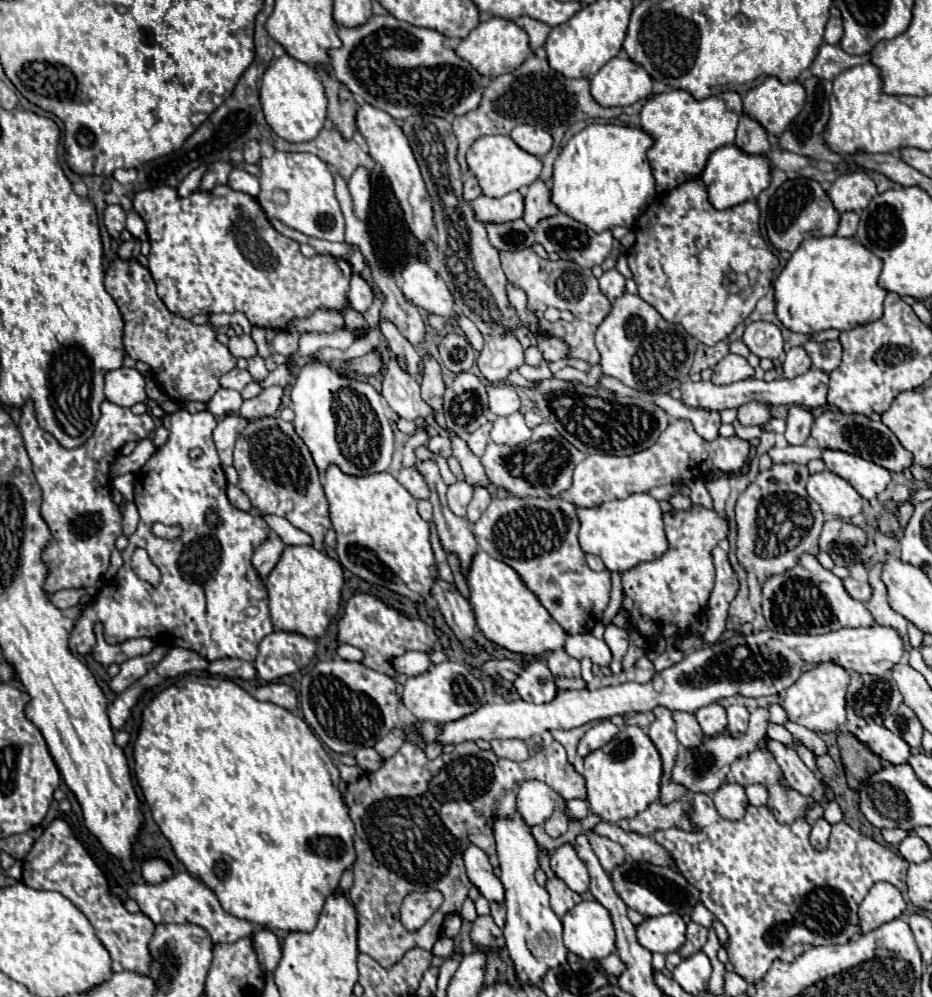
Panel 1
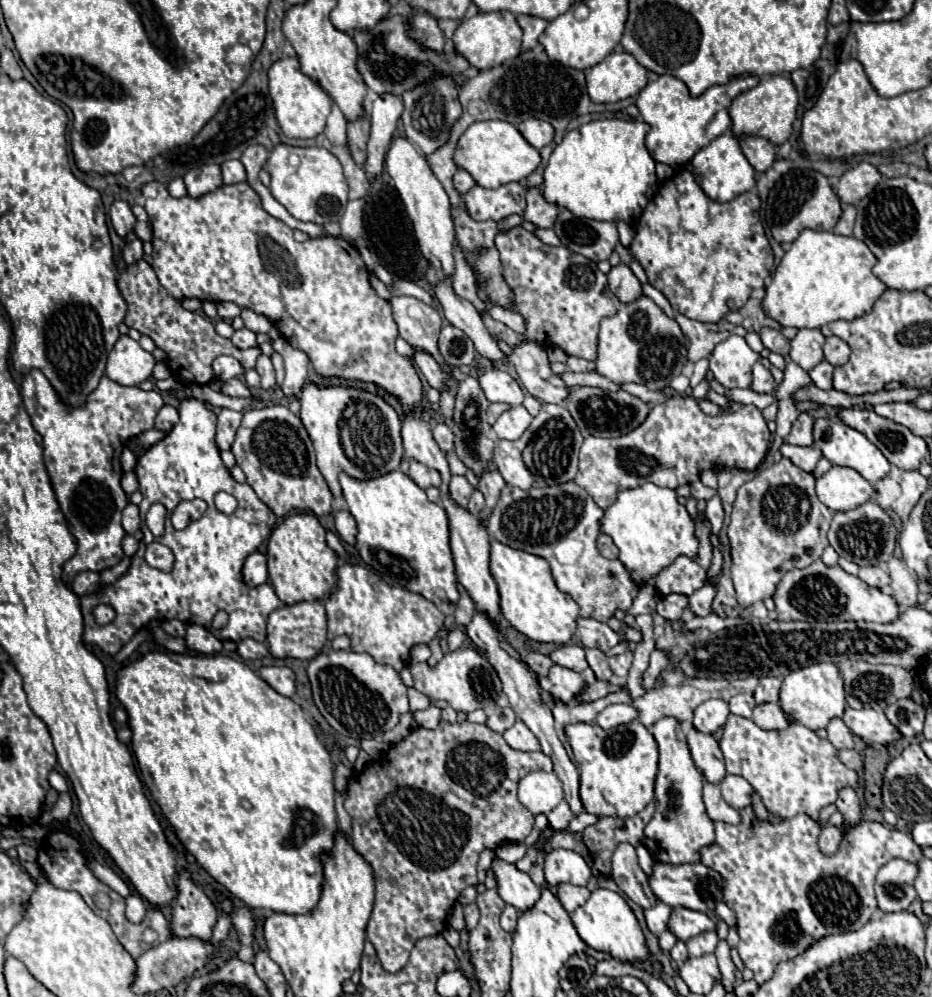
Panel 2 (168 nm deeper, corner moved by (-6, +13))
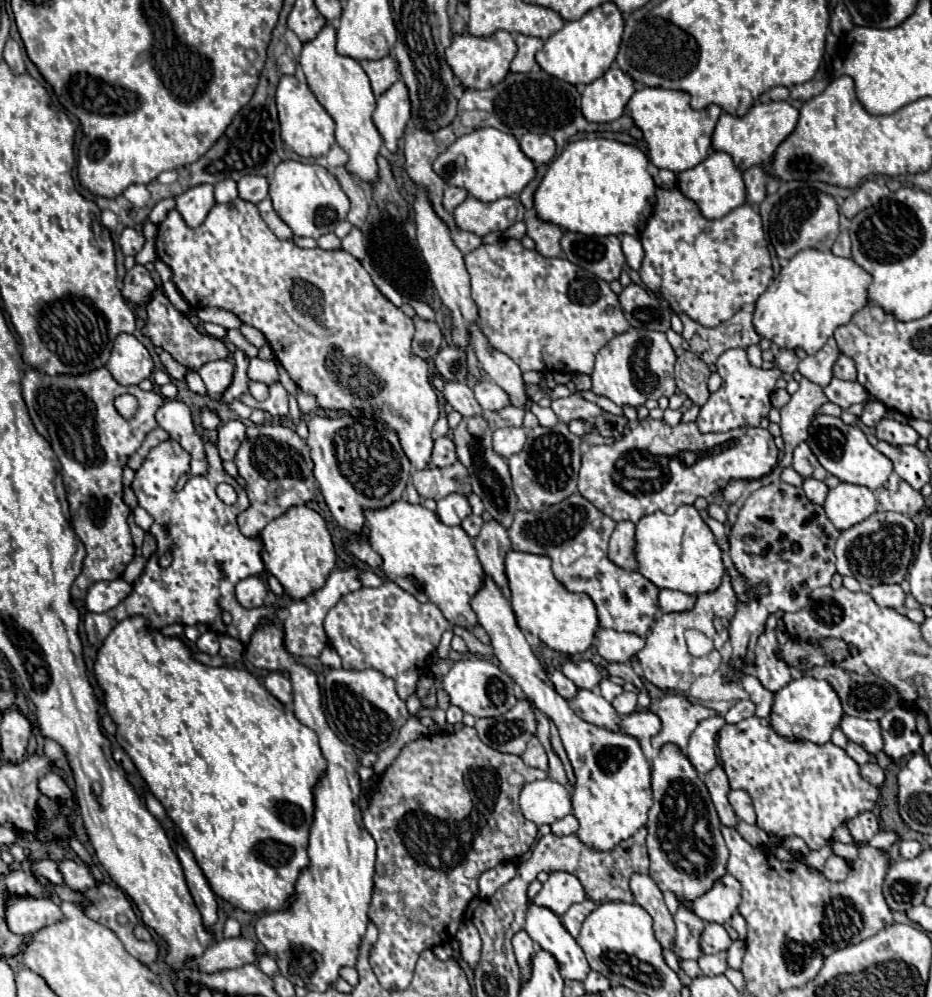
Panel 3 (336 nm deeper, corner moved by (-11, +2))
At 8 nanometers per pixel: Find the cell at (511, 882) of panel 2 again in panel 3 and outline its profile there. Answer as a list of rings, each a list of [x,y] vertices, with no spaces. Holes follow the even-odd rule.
[[[529,903],[525,931],[541,949],[555,957],[563,979],[585,981],[587,973],[591,971],[585,953],[553,911]]]

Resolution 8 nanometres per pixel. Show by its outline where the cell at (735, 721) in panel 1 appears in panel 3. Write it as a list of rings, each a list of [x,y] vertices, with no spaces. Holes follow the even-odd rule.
[[[737,701],[723,717],[727,723],[739,723],[751,715],[755,715],[755,705],[751,701]]]

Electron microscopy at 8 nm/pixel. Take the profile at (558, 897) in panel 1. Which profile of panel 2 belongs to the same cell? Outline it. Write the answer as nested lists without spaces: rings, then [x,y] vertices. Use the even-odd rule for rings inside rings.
[[[560,884],[558,886],[558,900],[566,908],[566,912],[574,912],[578,906],[582,906],[590,896],[590,890],[586,886],[572,886],[572,884]]]

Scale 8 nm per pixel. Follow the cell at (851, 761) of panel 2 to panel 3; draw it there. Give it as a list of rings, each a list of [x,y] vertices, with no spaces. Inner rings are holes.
[[[865,763],[861,767],[861,775],[875,787],[881,787],[885,781],[885,771],[877,763]]]

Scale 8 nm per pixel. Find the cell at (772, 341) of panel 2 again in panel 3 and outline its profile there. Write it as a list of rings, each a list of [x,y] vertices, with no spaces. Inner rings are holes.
[[[789,349],[775,351],[775,367],[781,369],[783,373],[795,373],[797,365],[799,365],[799,357],[795,355],[795,351],[789,351]]]

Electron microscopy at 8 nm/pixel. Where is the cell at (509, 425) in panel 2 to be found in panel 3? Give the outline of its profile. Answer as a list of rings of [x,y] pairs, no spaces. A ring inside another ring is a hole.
[[[505,427],[493,431],[493,451],[505,459],[519,453],[525,445],[525,431],[523,427]]]

